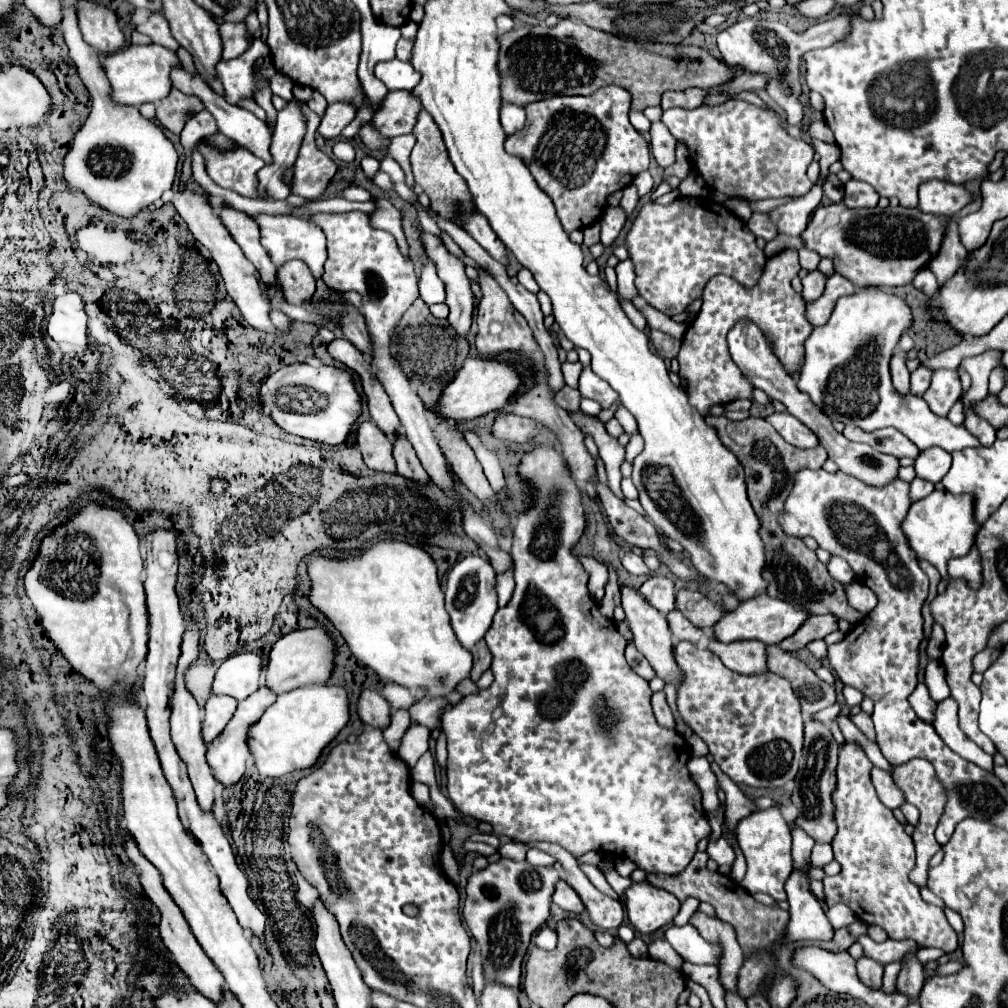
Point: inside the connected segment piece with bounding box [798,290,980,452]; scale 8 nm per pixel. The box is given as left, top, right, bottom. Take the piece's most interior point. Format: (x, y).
(843, 373)

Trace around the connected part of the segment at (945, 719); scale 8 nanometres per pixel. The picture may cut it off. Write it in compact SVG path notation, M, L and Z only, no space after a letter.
M952 696L944 698L942 702L938 702L936 712L934 712L934 730L938 732L938 736L946 742L946 746L950 750L954 750L956 754L960 754L962 758L978 764L984 770L992 770L992 756L986 754L984 750L980 750L962 730L958 724L958 704Z

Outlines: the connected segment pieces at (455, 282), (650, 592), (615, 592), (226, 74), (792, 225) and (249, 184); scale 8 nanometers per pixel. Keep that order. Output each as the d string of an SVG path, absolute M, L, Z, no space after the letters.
M422 232L422 242L426 254L436 262L438 276L446 284L446 304L450 308L448 322L458 336L466 336L470 330L470 318L474 306L472 306L472 290L468 276L464 272L464 264L446 250L446 246L440 242L438 236Z
M654 574L650 576L642 586L640 592L644 594L644 598L658 608L662 614L668 614L674 608L676 602L676 588L674 588L674 580L662 574Z
M610 564L607 565L607 568L609 572L609 579L605 587L605 595L599 602L599 611L604 617L613 620L614 609L616 606L621 605L621 595L617 583L617 571Z
M254 38L252 46L238 56L236 60L228 60L228 62L220 62L216 64L216 76L222 82L224 88L224 98L228 104L238 106L240 100L246 98L254 98L254 94L268 86L268 80L258 80L252 74L252 64L256 62L256 58L260 56L268 56L268 46L262 42L262 38Z
M814 186L808 194L794 198L792 202L778 206L770 212L772 222L780 228L782 234L790 236L800 236L800 232L806 228L812 212L820 206L822 200L822 188Z
M200 140L198 152L204 158L204 166L208 176L222 188L230 188L242 196L256 198L256 172L264 166L264 160L252 156L242 146L234 146L228 150L212 148L210 142Z

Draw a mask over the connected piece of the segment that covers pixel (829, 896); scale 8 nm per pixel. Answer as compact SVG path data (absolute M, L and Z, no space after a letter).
M846 742L840 748L838 754L838 768L836 768L836 788L832 792L834 802L834 818L838 822L838 834L832 842L836 862L842 866L840 874L824 878L824 892L826 892L826 904L846 904L852 908L858 920L864 924L876 924L882 926L888 932L888 938L892 940L914 940L920 946L934 946L942 948L946 954L954 952L958 948L958 936L954 928L948 924L942 908L928 904L920 898L920 888L908 878L912 868L916 866L916 850L912 838L904 832L904 826L894 818L892 810L886 808L872 786L870 772L874 764L868 760L864 748L856 742Z

